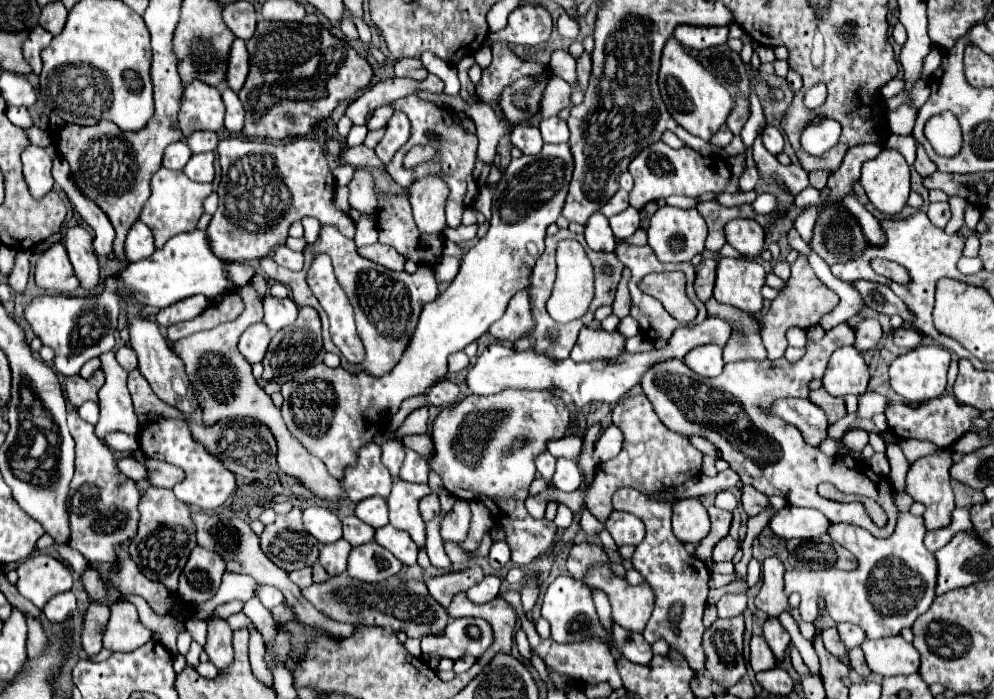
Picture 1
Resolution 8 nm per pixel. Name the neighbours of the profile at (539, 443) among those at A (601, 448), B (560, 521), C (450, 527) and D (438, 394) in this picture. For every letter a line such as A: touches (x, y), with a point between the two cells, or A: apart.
A: apart
B: touches (555, 526)
C: touches (463, 499)
D: touches (450, 405)

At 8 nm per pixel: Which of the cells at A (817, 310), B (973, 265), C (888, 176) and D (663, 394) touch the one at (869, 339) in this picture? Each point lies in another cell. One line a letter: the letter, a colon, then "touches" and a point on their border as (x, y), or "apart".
A: apart
B: apart
C: apart
D: touches (854, 337)

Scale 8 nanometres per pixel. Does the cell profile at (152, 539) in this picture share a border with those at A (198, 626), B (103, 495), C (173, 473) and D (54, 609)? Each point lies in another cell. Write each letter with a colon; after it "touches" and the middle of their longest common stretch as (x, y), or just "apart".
A: apart
B: touches (137, 523)
C: touches (161, 487)
D: apart

